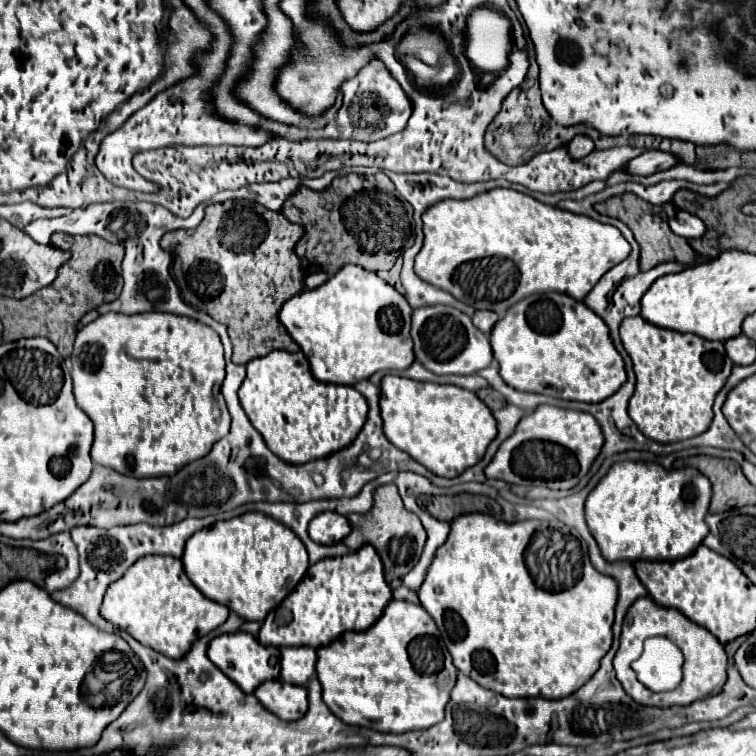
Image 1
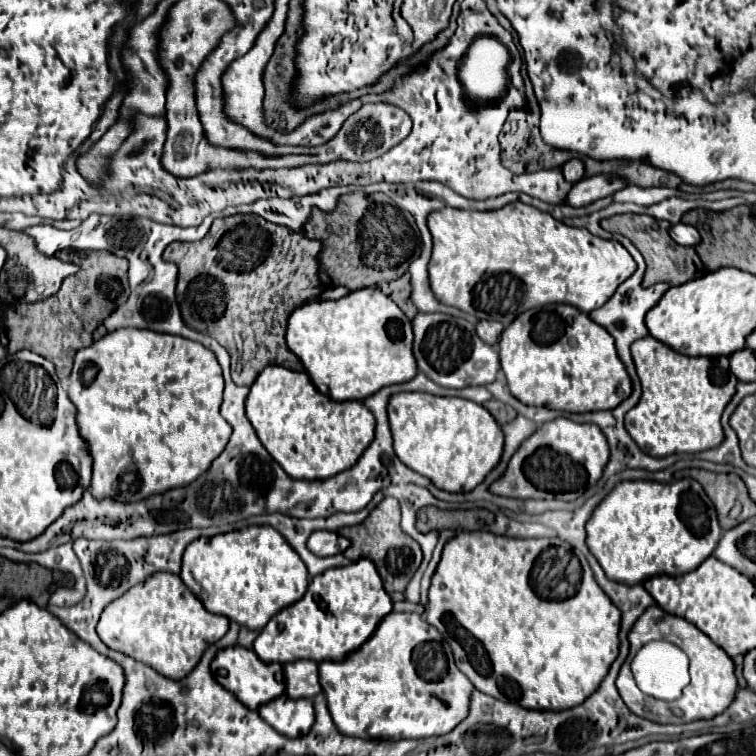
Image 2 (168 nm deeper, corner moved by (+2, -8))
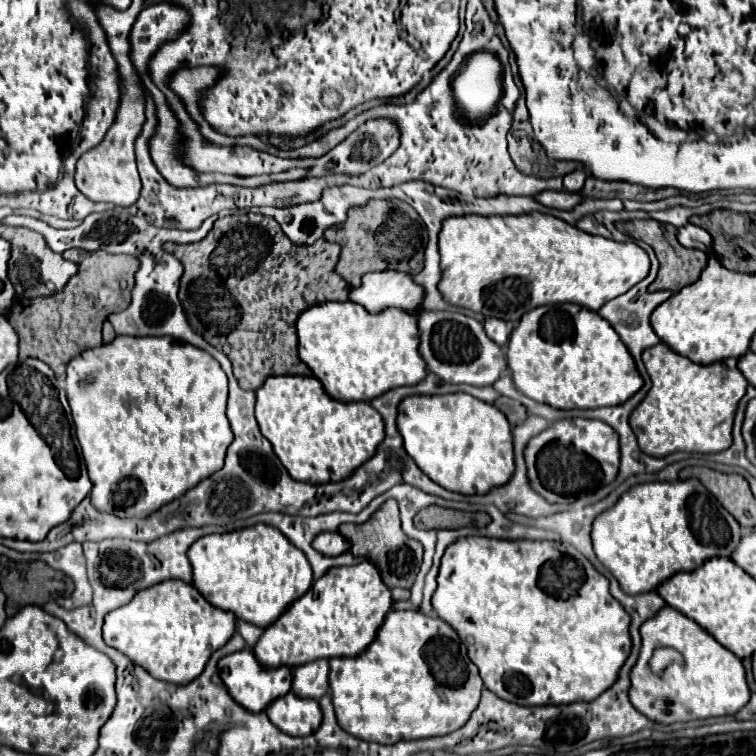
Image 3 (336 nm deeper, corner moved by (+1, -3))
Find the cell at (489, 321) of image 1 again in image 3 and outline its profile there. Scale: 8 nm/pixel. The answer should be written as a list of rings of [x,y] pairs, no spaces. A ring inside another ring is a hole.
[[[486,318],[484,330],[486,330],[490,340],[494,340],[500,346],[504,346],[508,342],[512,330],[514,330],[514,324],[506,322],[506,320],[500,320],[500,318]]]

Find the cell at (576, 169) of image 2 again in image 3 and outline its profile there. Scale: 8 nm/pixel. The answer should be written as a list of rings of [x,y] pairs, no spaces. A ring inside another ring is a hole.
[[[574,170],[572,174],[564,176],[564,188],[568,192],[580,192],[584,186],[584,180],[586,180],[586,174],[582,170]]]

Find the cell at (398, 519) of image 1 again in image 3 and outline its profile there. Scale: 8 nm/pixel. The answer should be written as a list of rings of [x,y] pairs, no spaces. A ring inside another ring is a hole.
[[[386,500],[378,512],[372,514],[372,518],[364,524],[342,524],[338,532],[350,542],[350,552],[354,556],[362,556],[372,560],[372,564],[378,568],[384,584],[388,588],[412,588],[416,574],[422,564],[422,544],[408,538],[400,528],[400,516],[398,516],[398,502]]]

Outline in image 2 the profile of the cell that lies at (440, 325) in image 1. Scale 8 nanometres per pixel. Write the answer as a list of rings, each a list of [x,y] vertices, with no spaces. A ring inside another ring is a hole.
[[[417,313],[413,319],[413,333],[413,355],[417,359],[417,367],[437,385],[463,389],[495,381],[499,371],[499,355],[491,345],[485,345],[477,337],[475,325],[469,321],[445,313]]]

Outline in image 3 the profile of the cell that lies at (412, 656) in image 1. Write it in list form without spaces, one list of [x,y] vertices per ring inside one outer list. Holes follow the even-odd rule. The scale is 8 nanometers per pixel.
[[[390,610],[376,640],[362,654],[330,660],[330,690],[338,724],[348,734],[366,742],[396,744],[400,740],[444,736],[462,728],[480,702],[482,678],[468,658],[466,644],[450,624],[416,610]]]

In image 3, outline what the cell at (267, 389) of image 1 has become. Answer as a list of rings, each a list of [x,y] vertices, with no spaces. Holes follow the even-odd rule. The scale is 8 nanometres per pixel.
[[[270,376],[264,386],[256,392],[256,420],[260,424],[260,430],[262,434],[270,440],[276,456],[282,460],[282,464],[286,466],[288,474],[294,478],[294,480],[300,480],[300,482],[340,482],[340,480],[346,480],[356,468],[360,468],[366,460],[370,460],[380,442],[384,440],[384,420],[382,416],[368,404],[368,402],[350,402],[350,404],[344,404],[344,402],[338,402],[334,398],[330,398],[326,392],[324,392],[324,386],[314,378],[314,376]]]

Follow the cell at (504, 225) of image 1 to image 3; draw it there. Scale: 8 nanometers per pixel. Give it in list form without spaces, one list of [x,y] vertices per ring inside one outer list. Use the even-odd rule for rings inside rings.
[[[534,212],[534,214],[522,214],[522,216],[488,216],[488,218],[486,216],[476,216],[476,214],[466,214],[466,216],[446,218],[444,224],[442,224],[442,230],[440,230],[440,270],[442,270],[442,280],[440,280],[438,288],[450,304],[460,306],[460,308],[470,308],[470,310],[480,312],[484,316],[494,316],[494,318],[510,320],[510,322],[518,324],[522,314],[530,312],[532,308],[544,306],[544,304],[574,302],[574,304],[582,304],[584,308],[590,308],[590,310],[596,312],[596,310],[602,308],[602,304],[606,304],[612,298],[628,292],[634,284],[644,280],[648,270],[650,270],[650,260],[648,260],[648,254],[634,242],[614,242],[614,240],[608,240],[604,236],[594,236],[594,234],[582,232],[576,226],[572,226],[572,224],[568,224],[560,218],[554,218],[552,214]]]

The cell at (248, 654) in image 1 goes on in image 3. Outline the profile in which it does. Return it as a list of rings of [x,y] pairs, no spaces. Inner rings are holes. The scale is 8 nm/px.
[[[240,650],[230,656],[224,656],[218,662],[218,672],[222,682],[226,684],[230,696],[238,700],[244,708],[250,708],[250,712],[264,712],[278,696],[284,696],[290,692],[292,684],[292,670],[290,668],[266,668],[256,660],[256,656],[250,650]]]

